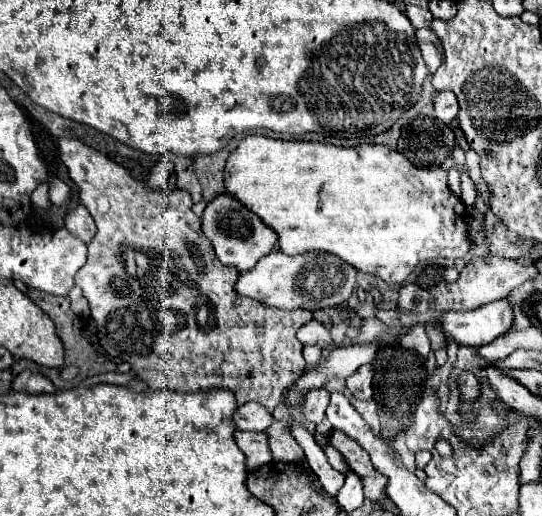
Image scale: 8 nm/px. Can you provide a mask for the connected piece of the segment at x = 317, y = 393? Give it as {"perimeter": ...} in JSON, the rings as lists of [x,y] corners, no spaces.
{"perimeter":[[[325,387],[309,391],[307,393],[307,401],[305,401],[307,419],[313,421],[313,423],[321,423],[321,419],[325,417],[327,405],[329,405],[329,391]]]}

